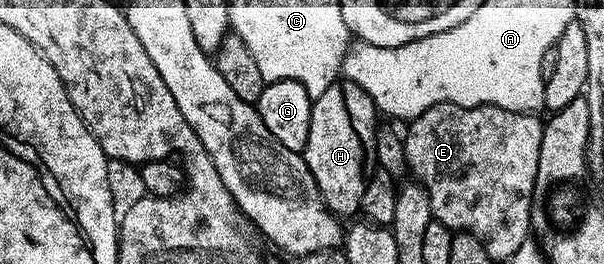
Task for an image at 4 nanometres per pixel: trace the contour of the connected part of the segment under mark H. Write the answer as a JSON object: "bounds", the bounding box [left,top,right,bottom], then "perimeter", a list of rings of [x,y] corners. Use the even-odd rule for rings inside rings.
{"bounds":[304,80,378,216],"perimeter":[[[338,80],[312,103],[310,136],[304,149],[304,159],[320,189],[329,210],[337,216],[360,210],[363,192],[370,177],[368,165],[373,165],[378,111],[367,92],[356,83]]]}

